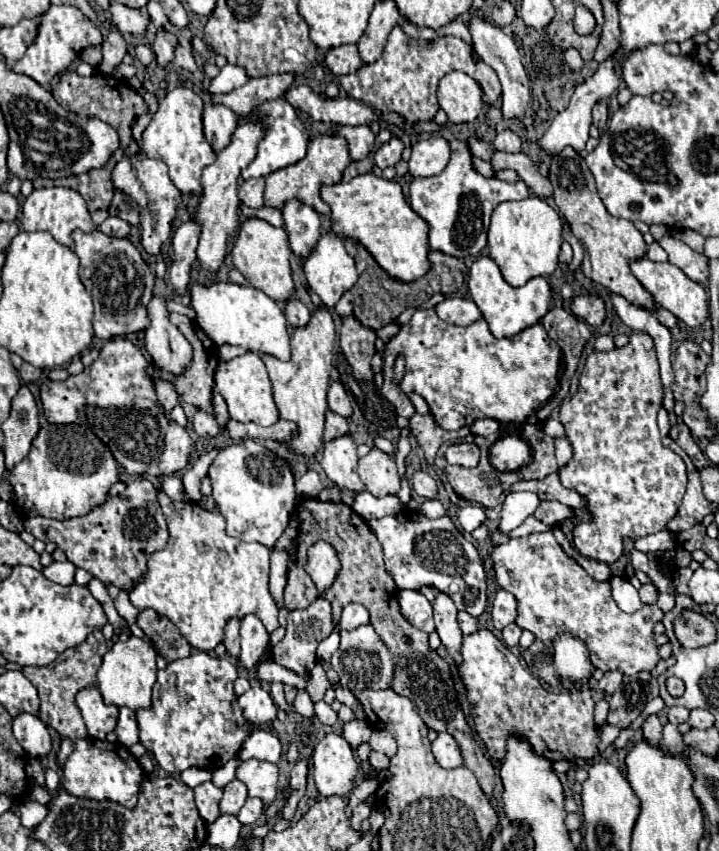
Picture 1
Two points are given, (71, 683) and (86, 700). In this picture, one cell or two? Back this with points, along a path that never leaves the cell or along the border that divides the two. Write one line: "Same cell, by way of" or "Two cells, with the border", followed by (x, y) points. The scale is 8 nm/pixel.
Two cells, with the border (88, 736), (85, 720), (75, 703), (75, 695), (81, 689), (96, 684)

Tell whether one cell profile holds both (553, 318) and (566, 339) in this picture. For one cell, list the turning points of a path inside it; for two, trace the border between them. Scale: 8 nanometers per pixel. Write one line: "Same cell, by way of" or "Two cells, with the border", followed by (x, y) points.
Same cell, by way of (558, 329)

